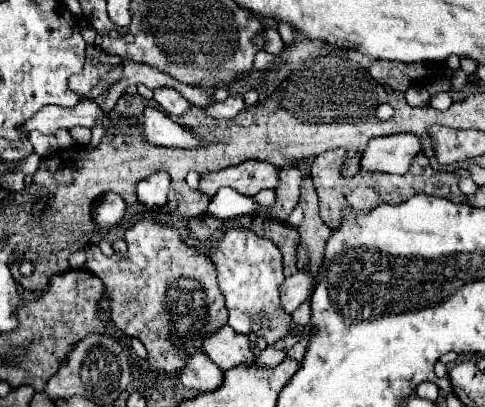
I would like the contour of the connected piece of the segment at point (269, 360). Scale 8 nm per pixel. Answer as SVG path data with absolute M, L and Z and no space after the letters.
M268 346L260 352L260 356L256 358L256 366L258 368L274 368L278 366L282 360L286 358L286 350L280 350L276 346Z

